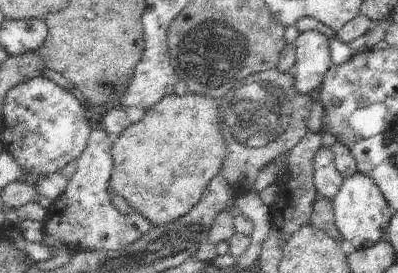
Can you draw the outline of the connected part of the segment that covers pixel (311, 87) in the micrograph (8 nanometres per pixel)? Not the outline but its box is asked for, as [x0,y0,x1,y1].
[294,29,331,94]

